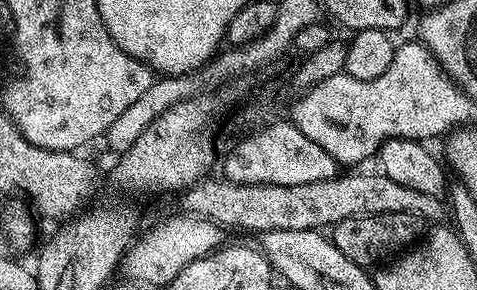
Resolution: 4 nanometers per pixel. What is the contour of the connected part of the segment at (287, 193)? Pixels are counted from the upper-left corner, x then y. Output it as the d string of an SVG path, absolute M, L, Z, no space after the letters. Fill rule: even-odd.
M345 172L336 178L328 178L327 180L319 180L318 182L312 182L311 184L239 184L238 182L230 182L224 177L214 176L206 177L204 180L197 183L195 186L189 187L188 190L184 191L180 195L181 206L186 215L195 218L205 218L208 222L214 222L216 226L224 228L226 231L229 230L254 230L257 236L266 234L269 230L321 230L322 228L332 228L337 223L342 222L344 218L358 218L359 216L379 216L380 214L386 214L387 212L403 212L404 214L410 214L415 216L422 223L425 224L437 224L442 221L441 217L446 217L447 206L440 197L435 195L428 195L422 192L415 192L415 188L406 188L404 184L395 184L395 180L388 178L386 174L380 172L374 172L374 174L353 174L357 172Z

